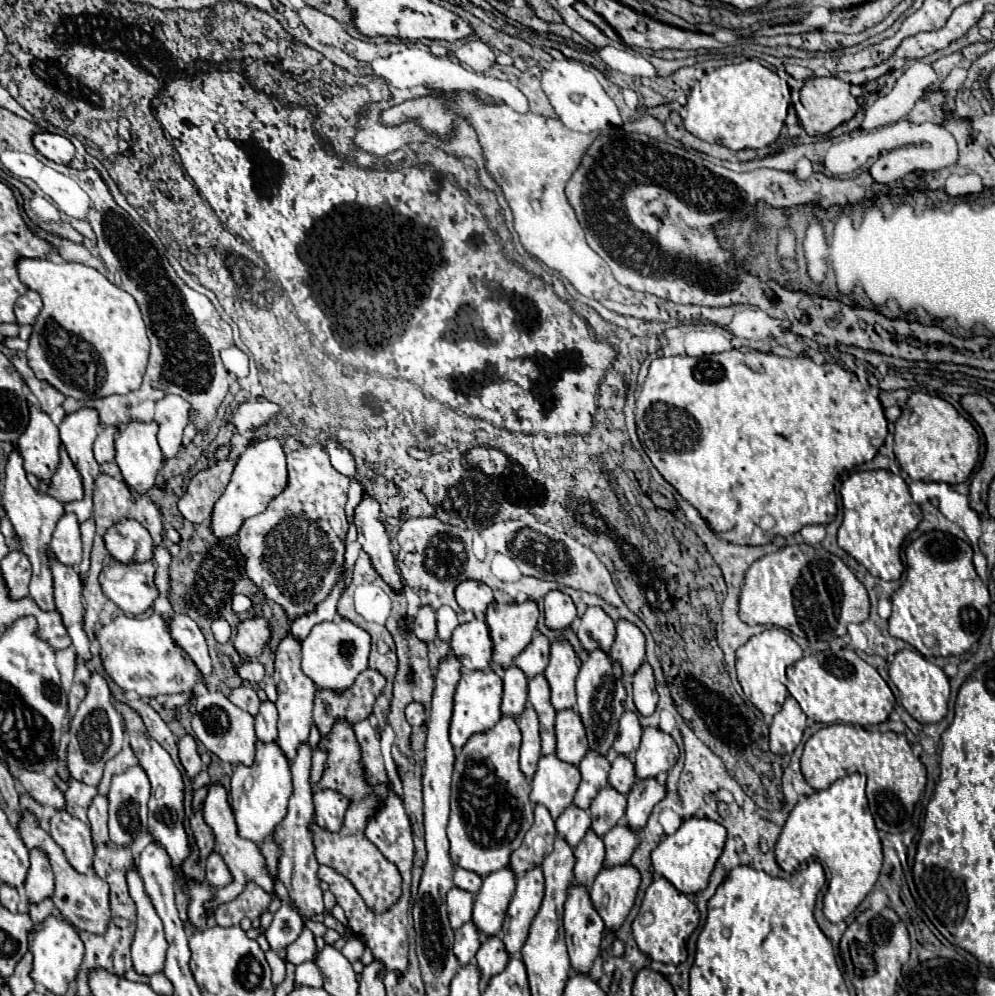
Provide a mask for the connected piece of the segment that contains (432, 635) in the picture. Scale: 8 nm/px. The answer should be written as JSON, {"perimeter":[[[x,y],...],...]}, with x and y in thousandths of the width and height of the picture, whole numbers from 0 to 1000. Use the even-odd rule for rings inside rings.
{"perimeter":[[[424,607],[416,619],[416,636],[424,644],[438,642],[438,613],[432,607]]]}

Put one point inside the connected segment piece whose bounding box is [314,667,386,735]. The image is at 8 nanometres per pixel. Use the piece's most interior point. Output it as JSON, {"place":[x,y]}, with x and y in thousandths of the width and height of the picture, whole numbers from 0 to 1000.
{"place":[357,707]}

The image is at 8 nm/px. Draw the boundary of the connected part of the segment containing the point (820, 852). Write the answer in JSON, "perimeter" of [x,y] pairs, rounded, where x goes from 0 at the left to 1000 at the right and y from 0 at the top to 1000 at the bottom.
{"perimeter":[[[856,776],[838,784],[832,792],[816,796],[794,814],[780,846],[780,864],[790,877],[796,877],[814,860],[832,868],[836,883],[828,899],[828,919],[834,927],[844,927],[860,915],[876,895],[886,872],[886,848],[868,790],[870,780]]]}

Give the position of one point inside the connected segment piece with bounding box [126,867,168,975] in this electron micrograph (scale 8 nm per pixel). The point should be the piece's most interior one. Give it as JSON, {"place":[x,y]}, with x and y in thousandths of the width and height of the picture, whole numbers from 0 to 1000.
{"place":[150,950]}

